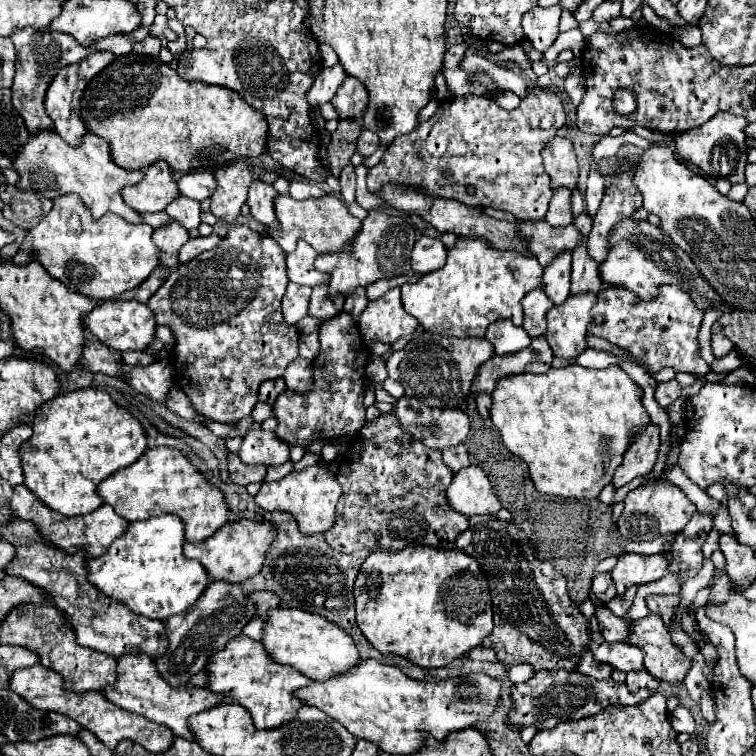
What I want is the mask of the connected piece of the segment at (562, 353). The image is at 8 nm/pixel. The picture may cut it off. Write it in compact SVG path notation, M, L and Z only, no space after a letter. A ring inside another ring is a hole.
M594 293L568 295L560 307L552 307L546 315L546 339L556 357L574 359L586 349L586 327L592 319L590 311L596 305Z

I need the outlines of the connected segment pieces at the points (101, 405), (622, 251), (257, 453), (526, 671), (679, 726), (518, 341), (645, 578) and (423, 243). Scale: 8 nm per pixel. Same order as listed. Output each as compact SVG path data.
M86 387L86 389L72 391L72 393L60 393L54 399L42 403L36 409L32 431L34 435L20 449L24 485L42 503L46 503L50 509L66 517L86 515L86 513L92 513L96 507L100 507L104 503L96 491L100 481L104 481L118 469L136 463L148 447L148 437L146 437L142 423L132 413L128 413L124 407L116 405L112 397L108 395L108 391L96 389L96 387Z
M630 217L630 219L622 219L620 223L616 223L616 227L610 231L608 255L606 255L604 263L598 265L598 271L600 271L600 279L606 285L634 291L644 301L654 299L658 295L658 287L662 283L674 283L674 285L680 285L684 291L688 291L700 309L706 309L708 301L722 303L722 299L716 295L716 291L700 275L700 271L696 269L692 259L684 251L680 251L680 247L676 247L672 243L672 239L668 239L648 219L636 221Z
M262 427L252 429L244 439L238 451L238 457L244 463L262 463L262 465L280 465L288 461L288 447L276 439L274 431L264 431Z
M516 665L508 671L508 677L514 681L514 683L524 683L528 681L530 677L534 675L534 667L528 667L528 665Z
M682 705L670 713L670 723L676 729L676 733L690 733L690 735L696 733L696 721L692 713Z
M498 319L486 331L486 339L494 345L496 355L508 355L522 351L532 341L522 327L508 323L508 319Z
M624 553L618 557L616 567L610 571L618 595L622 595L632 585L644 585L656 581L668 573L668 559L664 553L658 555L638 555Z
M422 235L412 249L412 269L416 273L430 273L446 263L446 247L440 239Z

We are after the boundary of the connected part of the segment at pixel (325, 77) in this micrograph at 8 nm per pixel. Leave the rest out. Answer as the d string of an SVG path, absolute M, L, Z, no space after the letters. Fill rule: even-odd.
M340 63L334 67L324 67L316 75L316 81L314 81L312 89L308 91L308 103L312 103L312 107L320 107L320 105L328 103L344 79L346 79L346 75L344 75L344 69L340 67Z

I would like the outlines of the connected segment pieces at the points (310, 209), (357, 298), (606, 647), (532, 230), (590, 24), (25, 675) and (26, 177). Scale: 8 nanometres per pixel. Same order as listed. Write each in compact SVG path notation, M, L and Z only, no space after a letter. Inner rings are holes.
M276 195L274 211L280 221L280 227L276 231L268 231L268 235L272 235L286 253L294 251L296 239L306 239L318 253L336 253L346 249L350 239L360 229L360 219L350 215L346 203L340 201L336 195L324 195L320 199L304 201L296 201L290 195Z
M358 287L352 295L346 295L346 301L344 301L344 311L350 311L354 321L358 321L360 317L360 311L364 311L364 307L368 305L368 297L366 297L366 291L362 287Z
M600 643L594 649L594 657L624 673L638 671L644 667L642 651L630 643Z
M520 221L524 239L528 239L528 251L538 257L540 265L546 267L558 251L574 249L580 243L580 235L574 225L568 227L548 227L544 221Z
M592 19L582 21L582 23L580 23L580 31L584 33L584 37L590 37L594 31L606 31L606 33L612 33L610 27L608 27L608 23L596 23L596 21L592 21Z
M32 665L26 669L18 669L12 673L10 677L10 689L14 693L18 693L20 697L24 697L32 707L36 709L44 709L44 711L56 711L62 715L68 715L70 719L78 721L84 729L92 731L106 747L116 749L120 741L124 739L132 739L136 743L140 743L144 749L152 751L152 753L164 753L168 751L168 747L172 747L172 731L168 731L164 725L152 723L136 713L128 713L126 709L120 709L118 705L110 703L100 691L88 691L88 693L76 693L76 691L64 691L64 679L60 679L60 675L56 675L56 671L48 671L48 667L44 665Z
M40 131L40 135L28 137L28 143L20 147L20 151L16 153L16 159L12 159L12 165L20 175L18 189L36 191L48 199L54 199L66 193L76 193L80 195L84 205L90 209L94 219L102 217L106 211L112 211L130 223L142 221L140 215L136 215L136 211L132 211L132 207L124 203L124 199L120 197L120 189L126 185L138 183L144 173L126 171L118 167L110 157L108 141L104 141L94 133L84 135L84 139L80 141L80 147L72 147L64 143L64 139L60 139L54 131Z

